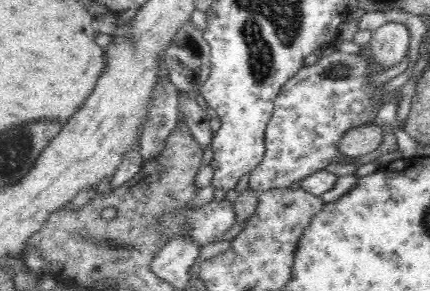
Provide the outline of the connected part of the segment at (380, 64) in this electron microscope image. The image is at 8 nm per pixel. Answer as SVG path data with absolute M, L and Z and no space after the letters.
M385 23L372 33L371 39L362 49L371 64L375 64L375 73L391 69L408 57L409 29L401 23Z

